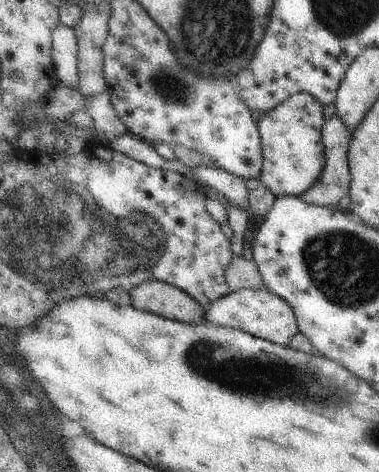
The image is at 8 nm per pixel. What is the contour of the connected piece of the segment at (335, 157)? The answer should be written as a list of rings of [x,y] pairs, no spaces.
[[[334,115],[322,130],[326,162],[322,177],[302,198],[310,204],[336,208],[339,200],[349,191],[349,140],[352,132]]]

